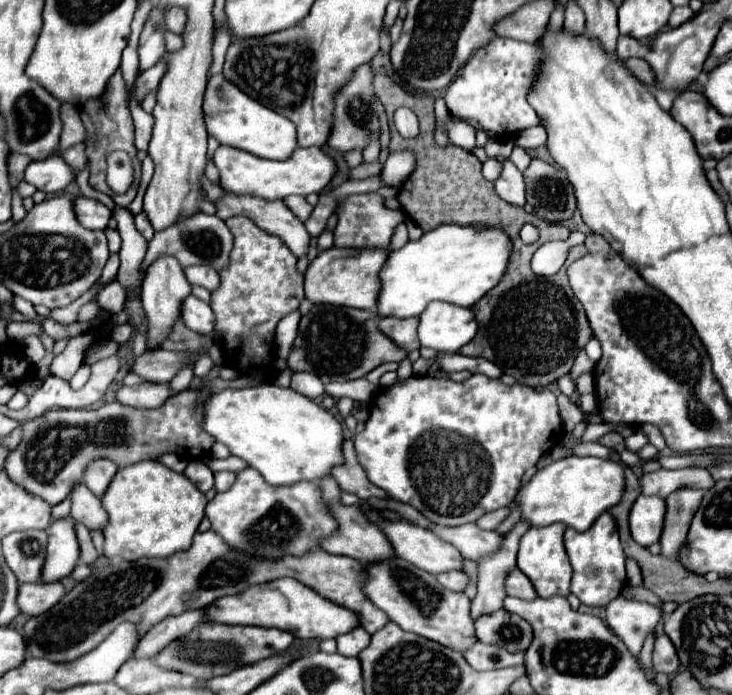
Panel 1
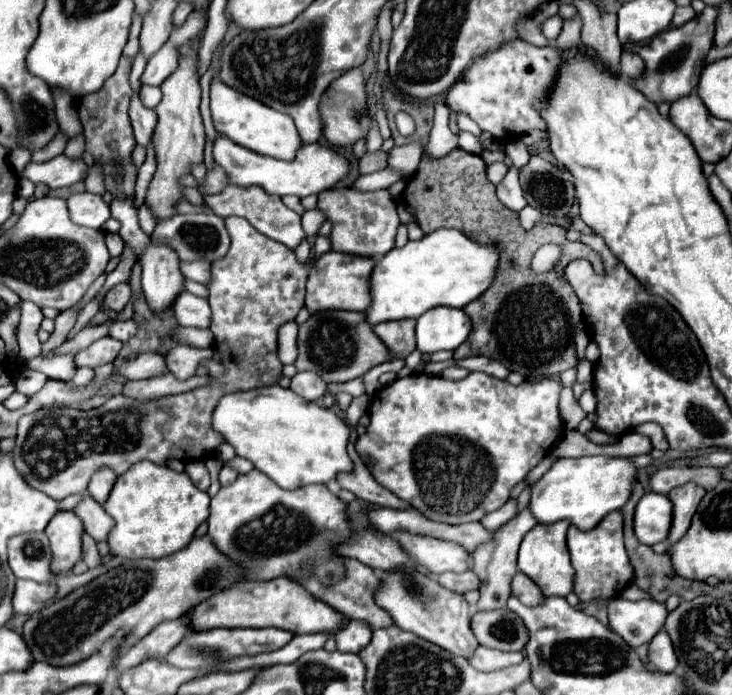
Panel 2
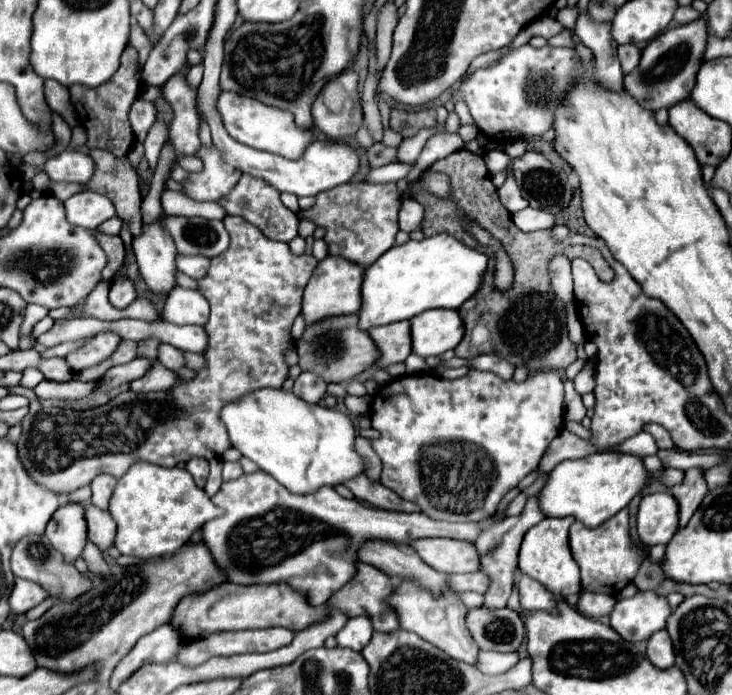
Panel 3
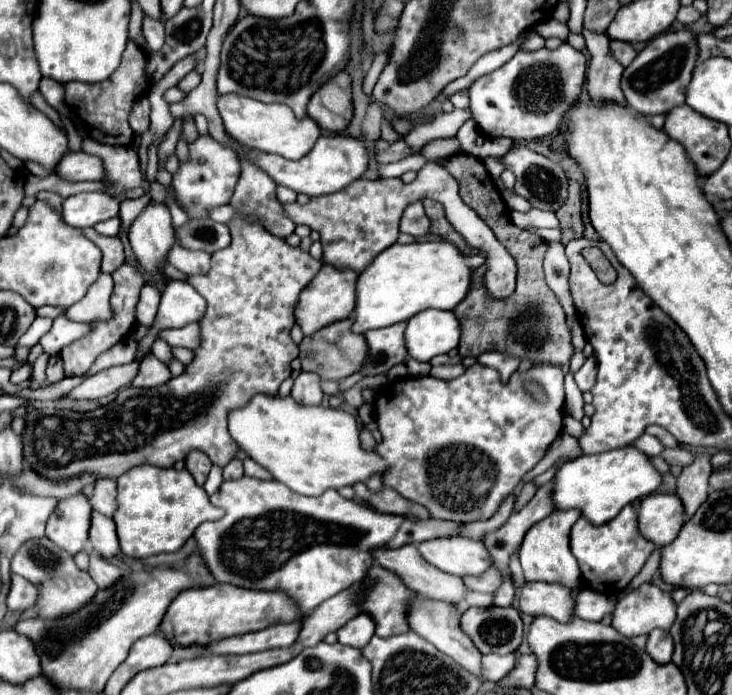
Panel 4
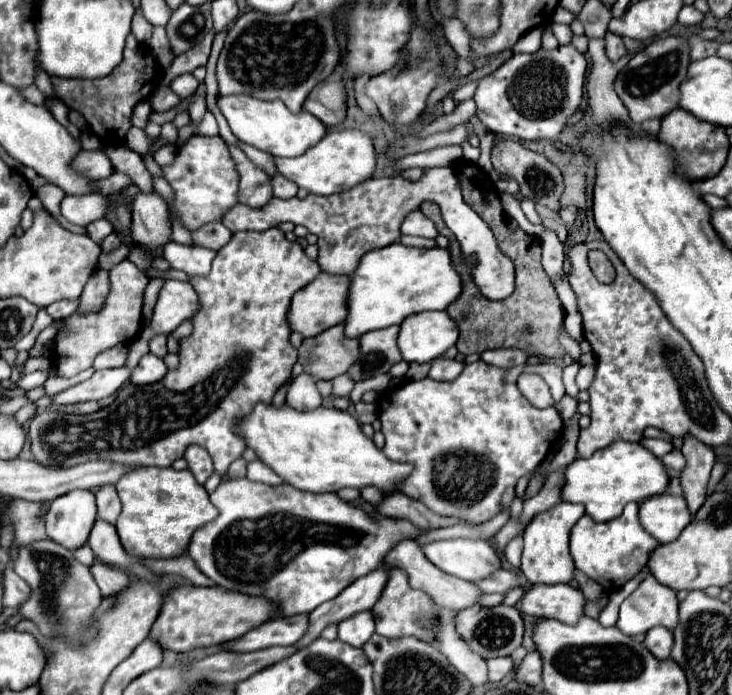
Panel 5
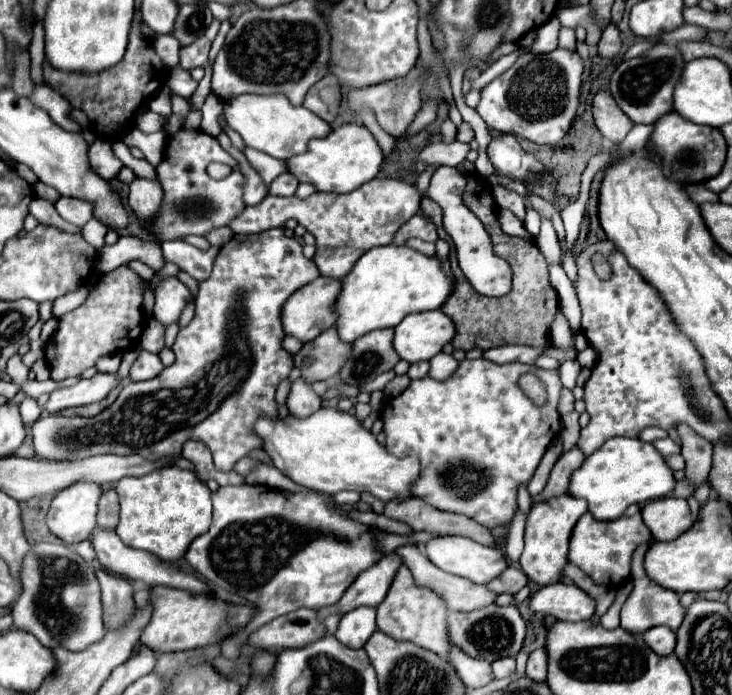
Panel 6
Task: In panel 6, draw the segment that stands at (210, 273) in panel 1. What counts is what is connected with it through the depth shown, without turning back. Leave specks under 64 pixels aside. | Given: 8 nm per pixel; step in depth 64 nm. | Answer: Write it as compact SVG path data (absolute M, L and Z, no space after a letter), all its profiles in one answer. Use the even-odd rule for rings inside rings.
M166 240L162 242L162 252L166 262L176 264L180 270L188 272L198 282L206 280L212 272L212 264L218 254L216 248L200 250L192 244L186 244L182 240Z

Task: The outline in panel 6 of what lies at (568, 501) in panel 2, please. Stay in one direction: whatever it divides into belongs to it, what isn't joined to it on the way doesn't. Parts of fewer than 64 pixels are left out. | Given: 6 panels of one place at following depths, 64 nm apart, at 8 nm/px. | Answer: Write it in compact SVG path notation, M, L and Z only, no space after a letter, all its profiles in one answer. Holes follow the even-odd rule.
M610 438L602 448L588 456L580 468L570 476L568 494L574 498L584 498L588 502L588 512L596 520L616 520L624 514L628 504L646 504L648 500L664 498L672 492L676 480L664 458L656 448L638 438Z

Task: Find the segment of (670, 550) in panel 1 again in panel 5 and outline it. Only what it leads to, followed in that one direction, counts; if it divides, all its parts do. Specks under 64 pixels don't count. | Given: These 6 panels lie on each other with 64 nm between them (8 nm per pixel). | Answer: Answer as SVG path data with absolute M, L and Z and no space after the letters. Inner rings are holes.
M692 436L684 438L682 454L686 458L686 468L680 474L680 484L690 514L696 514L706 500L706 486L710 480L712 466L716 462L716 454L712 448L704 446L702 442L696 442L696 438Z

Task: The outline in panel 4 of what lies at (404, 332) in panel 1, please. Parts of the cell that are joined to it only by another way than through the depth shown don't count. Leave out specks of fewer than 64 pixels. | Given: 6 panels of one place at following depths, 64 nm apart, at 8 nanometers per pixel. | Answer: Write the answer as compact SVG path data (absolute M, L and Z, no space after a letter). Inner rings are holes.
M406 322L392 324L388 328L378 328L378 330L368 330L366 342L370 346L370 356L364 362L362 370L364 374L388 374L388 370L400 362L406 360L408 350L404 342L404 330Z

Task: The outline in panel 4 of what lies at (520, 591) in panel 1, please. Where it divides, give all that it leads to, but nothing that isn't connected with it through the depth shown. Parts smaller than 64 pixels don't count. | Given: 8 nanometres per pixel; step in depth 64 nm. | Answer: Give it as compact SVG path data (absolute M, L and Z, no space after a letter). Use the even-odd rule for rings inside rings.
M524 582L518 608L524 614L530 616L550 616L560 622L572 618L574 614L574 594L570 590L564 590L564 586L552 586L544 582Z

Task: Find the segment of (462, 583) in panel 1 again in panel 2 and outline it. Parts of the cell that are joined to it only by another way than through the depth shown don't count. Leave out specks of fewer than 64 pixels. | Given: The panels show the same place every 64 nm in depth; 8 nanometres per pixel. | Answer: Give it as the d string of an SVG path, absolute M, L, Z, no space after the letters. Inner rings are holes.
M466 570L462 574L456 574L456 572L444 572L438 576L438 582L448 588L448 590L454 590L454 592L468 592L468 590L474 590L478 588L478 582L476 582L476 574L472 570Z

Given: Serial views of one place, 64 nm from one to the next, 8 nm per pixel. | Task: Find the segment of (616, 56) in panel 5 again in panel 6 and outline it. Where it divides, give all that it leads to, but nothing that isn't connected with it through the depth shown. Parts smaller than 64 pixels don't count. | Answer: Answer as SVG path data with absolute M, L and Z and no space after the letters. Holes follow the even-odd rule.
M606 26L600 42L598 42L598 54L602 58L616 58L620 54L620 32L616 26Z

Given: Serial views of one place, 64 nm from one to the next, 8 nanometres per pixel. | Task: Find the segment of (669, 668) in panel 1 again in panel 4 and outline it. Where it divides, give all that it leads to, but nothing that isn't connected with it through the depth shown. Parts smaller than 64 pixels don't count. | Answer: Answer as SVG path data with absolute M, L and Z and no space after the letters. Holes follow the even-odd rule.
M652 630L648 636L646 652L658 664L668 664L672 660L672 636L666 630Z

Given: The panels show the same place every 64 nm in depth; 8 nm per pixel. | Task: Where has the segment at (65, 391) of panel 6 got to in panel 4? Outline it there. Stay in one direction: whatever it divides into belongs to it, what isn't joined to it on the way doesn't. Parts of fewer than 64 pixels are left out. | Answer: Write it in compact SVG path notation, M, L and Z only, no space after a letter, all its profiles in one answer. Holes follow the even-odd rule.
M130 362L130 364L124 364L124 366L108 368L104 372L98 372L94 376L86 378L80 386L70 390L66 396L74 398L74 400L104 398L104 396L116 392L118 388L130 384L134 380L134 376L138 374L138 368L140 368L140 362Z

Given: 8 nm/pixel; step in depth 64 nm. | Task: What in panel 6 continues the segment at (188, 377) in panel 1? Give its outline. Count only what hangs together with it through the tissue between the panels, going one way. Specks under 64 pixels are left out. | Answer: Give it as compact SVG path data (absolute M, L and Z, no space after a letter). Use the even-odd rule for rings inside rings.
M156 320L148 322L140 344L144 350L148 350L152 354L160 354L160 350L164 348L164 328L160 326L160 322L156 322Z

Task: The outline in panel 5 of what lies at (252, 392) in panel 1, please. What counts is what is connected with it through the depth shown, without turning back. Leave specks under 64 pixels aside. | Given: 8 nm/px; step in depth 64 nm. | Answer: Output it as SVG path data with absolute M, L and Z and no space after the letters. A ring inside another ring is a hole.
M258 402L240 422L232 428L234 434L244 438L260 462L272 468L284 484L302 492L338 492L340 488L366 488L378 486L384 494L396 490L396 482L410 474L408 464L398 464L388 458L366 438L356 422L344 410L318 406L314 410L298 412L292 406L274 406Z

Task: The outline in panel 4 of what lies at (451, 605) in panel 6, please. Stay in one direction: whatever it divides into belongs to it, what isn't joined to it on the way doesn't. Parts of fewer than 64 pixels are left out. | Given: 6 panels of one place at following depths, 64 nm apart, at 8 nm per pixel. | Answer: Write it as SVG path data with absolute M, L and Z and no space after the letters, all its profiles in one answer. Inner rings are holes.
M406 544L400 548L386 548L386 550L372 550L372 558L376 564L380 564L382 568L394 572L396 576L400 576L400 580L414 592L428 596L432 600L444 600L444 602L452 602L452 604L462 604L464 602L464 594L466 594L466 586L462 584L462 580L458 576L446 574L436 570L432 564L424 562L424 558L420 556L418 548L414 544Z

